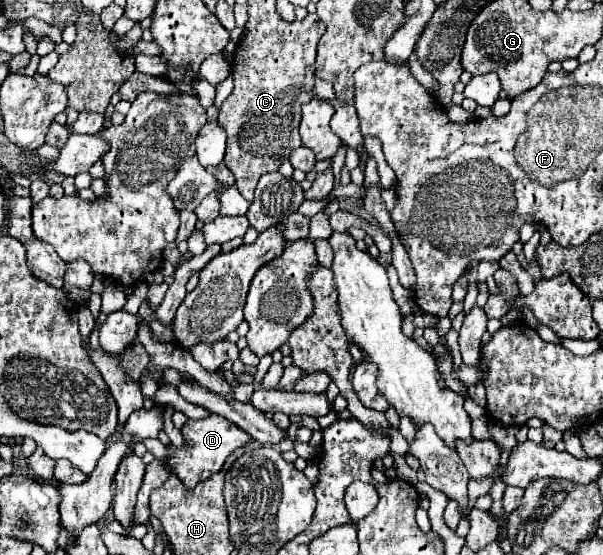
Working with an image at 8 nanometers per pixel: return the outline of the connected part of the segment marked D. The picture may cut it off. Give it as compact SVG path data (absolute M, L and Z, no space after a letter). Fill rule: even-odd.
M210 414L208 418L202 418L202 420L188 420L182 428L182 434L184 434L186 444L182 448L170 446L172 456L166 462L172 466L172 472L182 480L182 484L186 488L194 488L198 482L208 480L212 474L218 474L222 470L226 458L236 448L252 442L250 434L244 434L244 430L240 430L234 422L230 422L218 414ZM188 442L192 442L192 446Z

